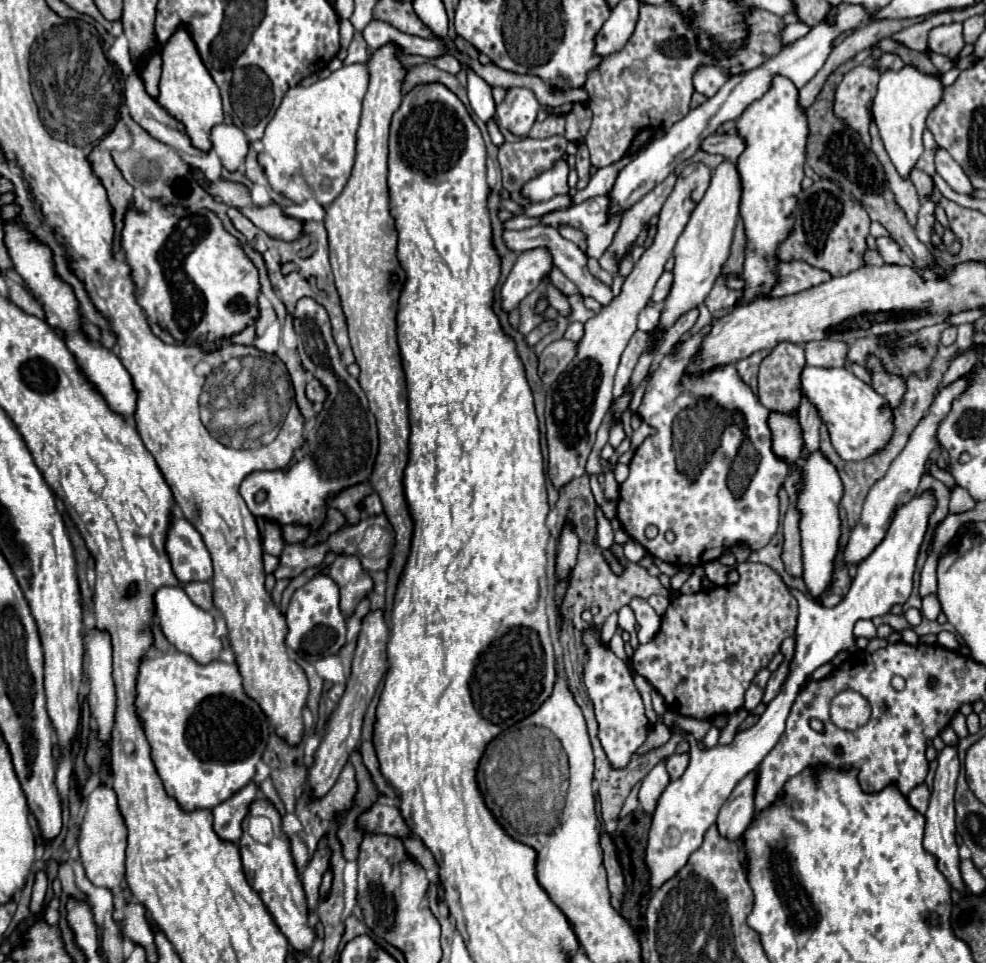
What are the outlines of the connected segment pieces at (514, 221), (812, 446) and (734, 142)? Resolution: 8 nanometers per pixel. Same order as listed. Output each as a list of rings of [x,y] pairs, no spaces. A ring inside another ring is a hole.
[[[514,216],[510,220],[503,222],[503,228],[508,230],[522,230],[538,224],[538,218],[528,218],[528,216]]]
[[[802,400],[800,408],[798,408],[798,422],[800,422],[800,430],[802,430],[802,440],[804,440],[802,458],[808,458],[810,454],[818,452],[818,448],[820,448],[820,444],[818,444],[820,420],[818,420],[818,414],[814,412],[814,408],[810,408],[808,400]]]
[[[714,134],[706,138],[706,144],[702,144],[702,150],[712,154],[722,154],[728,160],[738,160],[740,154],[746,150],[746,140],[740,134]]]

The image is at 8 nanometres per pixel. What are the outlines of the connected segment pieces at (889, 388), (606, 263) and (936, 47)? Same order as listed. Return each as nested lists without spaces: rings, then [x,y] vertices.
[[[870,354],[868,360],[866,360],[866,370],[870,374],[870,386],[880,394],[884,396],[886,400],[886,408],[890,410],[896,410],[902,402],[904,402],[904,394],[906,394],[906,380],[900,376],[900,374],[892,374],[888,372],[880,358]]]
[[[670,174],[664,182],[660,182],[654,190],[650,190],[640,202],[636,202],[622,218],[622,224],[610,244],[610,248],[604,252],[604,256],[598,260],[600,266],[604,270],[608,270],[612,276],[614,276],[614,286],[612,286],[612,292],[620,292],[622,290],[622,284],[624,284],[624,278],[616,272],[616,260],[614,260],[614,254],[618,256],[626,256],[628,248],[634,244],[636,236],[640,234],[642,230],[642,224],[648,222],[654,214],[660,212],[664,200],[670,196],[672,188],[676,184],[676,174]]]
[[[948,24],[948,26],[938,26],[930,30],[930,50],[956,58],[956,54],[962,50],[964,40],[962,40],[962,24]]]

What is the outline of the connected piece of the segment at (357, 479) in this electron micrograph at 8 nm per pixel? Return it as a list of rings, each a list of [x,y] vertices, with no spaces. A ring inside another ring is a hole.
[[[302,298],[294,310],[294,330],[298,334],[302,366],[320,380],[328,396],[322,412],[316,416],[316,424],[310,432],[306,432],[306,442],[302,448],[304,458],[286,470],[252,472],[242,482],[240,492],[254,516],[264,516],[266,520],[278,524],[300,524],[314,533],[326,524],[328,502],[334,496],[350,486],[368,482],[372,476],[378,454],[378,432],[376,418],[368,408],[364,390],[340,362],[326,310],[310,298]],[[258,492],[266,492],[262,502],[256,502]]]

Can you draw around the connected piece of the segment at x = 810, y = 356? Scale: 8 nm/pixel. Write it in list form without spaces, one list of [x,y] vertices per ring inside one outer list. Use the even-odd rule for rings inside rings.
[[[818,340],[806,342],[806,364],[808,366],[824,366],[824,368],[838,368],[844,366],[848,346],[846,342],[832,342],[832,340]]]

